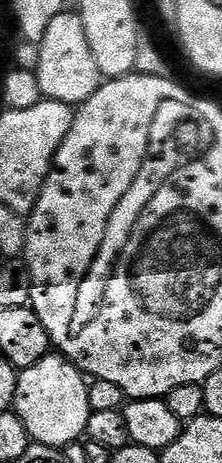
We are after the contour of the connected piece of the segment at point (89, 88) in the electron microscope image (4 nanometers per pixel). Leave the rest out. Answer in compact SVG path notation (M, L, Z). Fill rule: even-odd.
M72 17L72 22L56 20L49 24L45 36L38 43L40 48L40 66L37 71L44 99L52 102L64 102L72 108L78 107L86 98L93 96L101 85L101 75L97 60L93 60L93 48L85 36L82 18Z

